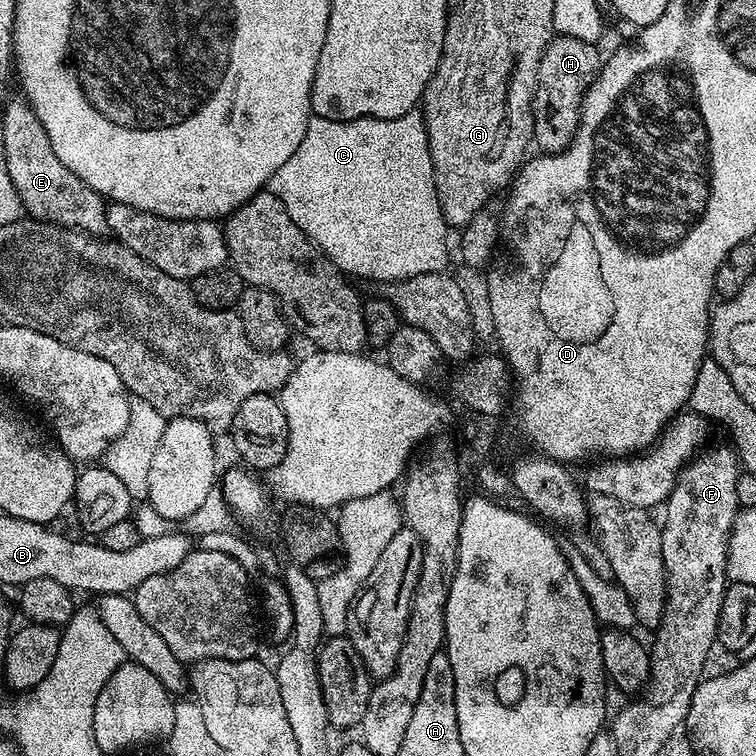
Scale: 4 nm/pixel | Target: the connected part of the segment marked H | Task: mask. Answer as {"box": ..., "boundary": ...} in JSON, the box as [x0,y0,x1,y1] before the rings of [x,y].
{"box":[532,35,602,156],"boundary":[[[553,35],[552,41],[546,46],[542,54],[542,62],[538,66],[538,78],[536,79],[536,96],[532,99],[532,138],[541,153],[553,156],[570,146],[570,142],[576,137],[576,131],[580,125],[580,111],[584,105],[584,96],[588,93],[588,87],[596,80],[602,67],[601,49],[590,42],[582,42],[582,38],[570,38],[569,36]]]}

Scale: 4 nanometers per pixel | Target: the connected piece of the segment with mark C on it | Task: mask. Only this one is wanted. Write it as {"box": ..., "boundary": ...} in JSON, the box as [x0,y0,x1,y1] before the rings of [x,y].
{"box":[266,110,450,282],"boundary":[[[413,110],[402,114],[398,118],[390,118],[389,120],[374,118],[373,116],[363,116],[357,120],[331,120],[330,118],[313,115],[312,119],[308,121],[306,134],[302,138],[302,143],[298,145],[298,150],[294,150],[294,154],[290,154],[290,159],[283,166],[278,166],[275,174],[268,179],[266,188],[267,191],[276,195],[278,202],[282,202],[282,206],[286,206],[286,214],[290,214],[290,218],[294,218],[296,225],[328,255],[330,262],[334,262],[334,266],[349,278],[361,276],[364,280],[395,282],[409,280],[420,274],[443,272],[449,267],[447,264],[450,225],[442,214],[442,206],[438,198],[423,111]]]}

